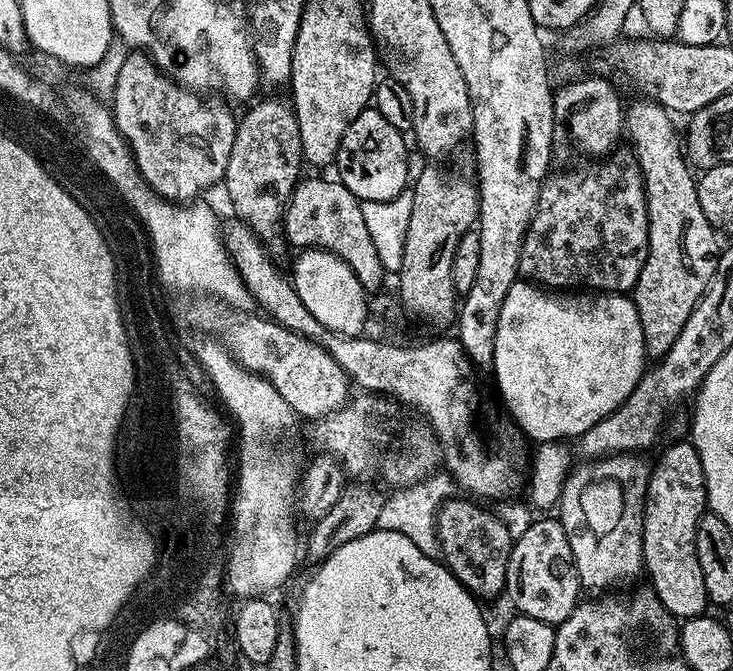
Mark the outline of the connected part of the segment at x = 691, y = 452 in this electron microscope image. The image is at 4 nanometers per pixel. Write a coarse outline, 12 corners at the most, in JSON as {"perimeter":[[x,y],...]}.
{"perimeter":[[672,444],[651,465],[642,550],[671,616],[705,615],[694,550],[708,508],[702,458]]}

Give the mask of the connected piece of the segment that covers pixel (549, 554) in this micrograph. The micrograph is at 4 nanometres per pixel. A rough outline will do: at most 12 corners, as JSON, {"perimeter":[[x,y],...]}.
{"perimeter":[[533,519],[512,545],[506,596],[555,626],[581,592],[559,519]]}

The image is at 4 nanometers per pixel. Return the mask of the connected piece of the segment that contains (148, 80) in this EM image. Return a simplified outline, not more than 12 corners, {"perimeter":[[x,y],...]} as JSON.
{"perimeter":[[127,53],[113,122],[142,178],[192,202],[221,183],[237,113]]}

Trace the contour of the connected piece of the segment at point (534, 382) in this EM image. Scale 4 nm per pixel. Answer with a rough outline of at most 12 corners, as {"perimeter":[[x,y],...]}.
{"perimeter":[[518,278],[491,371],[529,441],[564,442],[646,371],[631,295]]}

